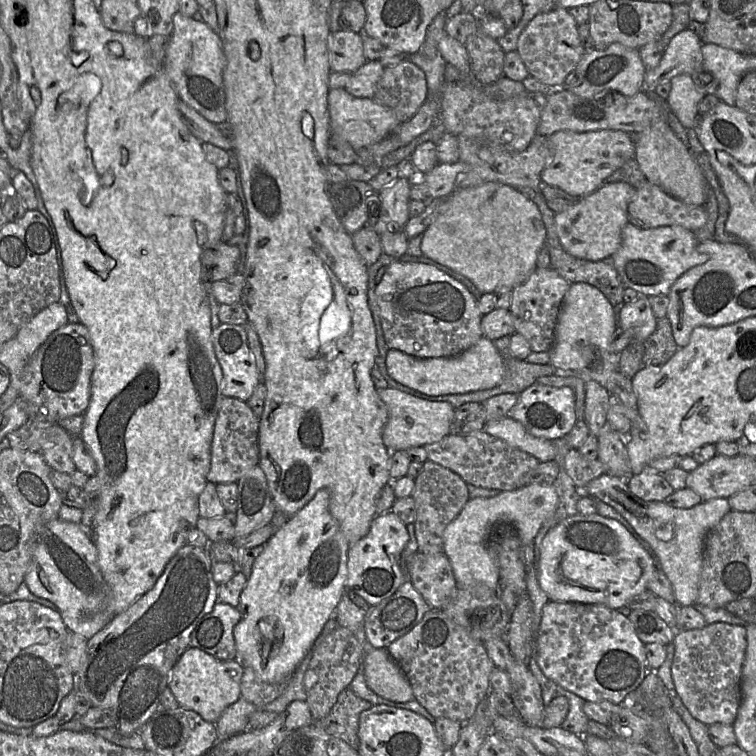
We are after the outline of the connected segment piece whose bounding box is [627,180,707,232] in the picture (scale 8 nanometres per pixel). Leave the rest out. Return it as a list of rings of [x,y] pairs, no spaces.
[[[648,180],[636,187],[636,195],[629,203],[627,211],[629,222],[642,228],[677,225],[695,232],[707,221],[707,212],[703,206],[685,204]]]

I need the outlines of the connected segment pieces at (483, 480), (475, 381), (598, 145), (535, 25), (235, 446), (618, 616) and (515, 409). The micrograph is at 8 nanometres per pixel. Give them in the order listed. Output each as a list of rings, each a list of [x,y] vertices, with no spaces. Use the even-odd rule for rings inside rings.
[[[474,431],[465,435],[449,434],[440,441],[423,447],[428,460],[452,470],[467,484],[499,491],[520,488],[522,478],[540,463],[531,454],[484,431]]]
[[[482,337],[474,346],[454,357],[417,358],[389,349],[386,356],[389,376],[396,382],[429,396],[463,394],[499,385],[505,376],[503,359],[491,340]]]
[[[621,130],[559,131],[547,138],[553,160],[542,171],[541,179],[547,185],[581,198],[599,189],[607,177],[635,157],[634,137]]]
[[[560,6],[536,15],[528,23],[519,36],[517,52],[532,77],[553,88],[563,86],[586,52],[578,26],[568,10]]]
[[[227,397],[221,401],[220,409],[215,421],[211,446],[210,468],[207,473],[207,482],[219,484],[235,482],[253,467],[259,465],[259,417],[257,417],[247,402]]]
[[[559,601],[547,602],[542,609],[542,618],[537,635],[537,662],[549,679],[564,689],[582,697],[584,700],[592,702],[609,701],[614,704],[624,703],[627,695],[639,687],[649,672],[649,667],[645,658],[645,644],[638,637],[634,625],[630,621],[629,617],[621,614],[617,609],[612,609],[602,604]]]
[[[535,383],[524,390],[509,410],[509,417],[519,421],[529,433],[549,440],[564,437],[576,424],[575,394],[570,387],[549,387]]]

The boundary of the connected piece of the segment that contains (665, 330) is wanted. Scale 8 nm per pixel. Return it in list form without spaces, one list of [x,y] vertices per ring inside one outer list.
[[[657,319],[655,331],[644,342],[643,366],[664,365],[678,348],[669,319]]]

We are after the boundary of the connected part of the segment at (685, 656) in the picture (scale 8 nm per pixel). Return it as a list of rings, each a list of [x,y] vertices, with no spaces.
[[[724,622],[701,629],[679,630],[673,640],[675,653],[671,666],[676,694],[697,720],[707,726],[735,721],[740,702],[741,673],[747,649],[747,631],[740,625]]]

